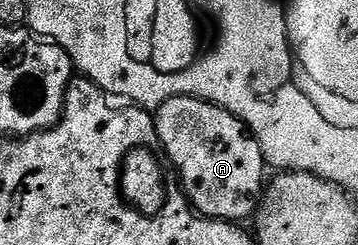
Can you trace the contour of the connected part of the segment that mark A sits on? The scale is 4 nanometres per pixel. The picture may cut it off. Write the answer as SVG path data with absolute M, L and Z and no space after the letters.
M176 96L163 102L156 109L157 139L160 147L165 147L168 163L175 169L181 187L185 189L185 197L194 209L202 216L210 216L212 220L227 220L230 222L245 222L254 215L261 203L263 185L266 183L265 167L267 161L261 145L249 133L245 123L235 114L223 110L218 104L213 104L208 98L200 96Z

